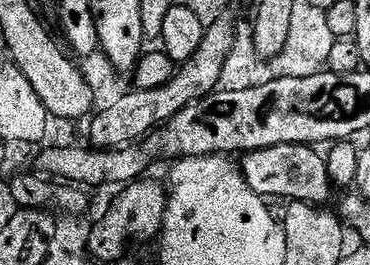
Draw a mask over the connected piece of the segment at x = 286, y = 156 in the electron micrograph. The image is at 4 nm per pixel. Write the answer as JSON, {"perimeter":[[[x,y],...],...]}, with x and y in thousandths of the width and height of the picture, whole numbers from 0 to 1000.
{"perimeter":[[[816,540],[741,547],[730,562],[673,570],[657,589],[654,642],[665,698],[686,713],[686,728],[746,751],[786,755],[795,766],[884,770],[884,751],[903,725],[903,694],[886,649],[886,608],[865,585],[851,551]]]}

